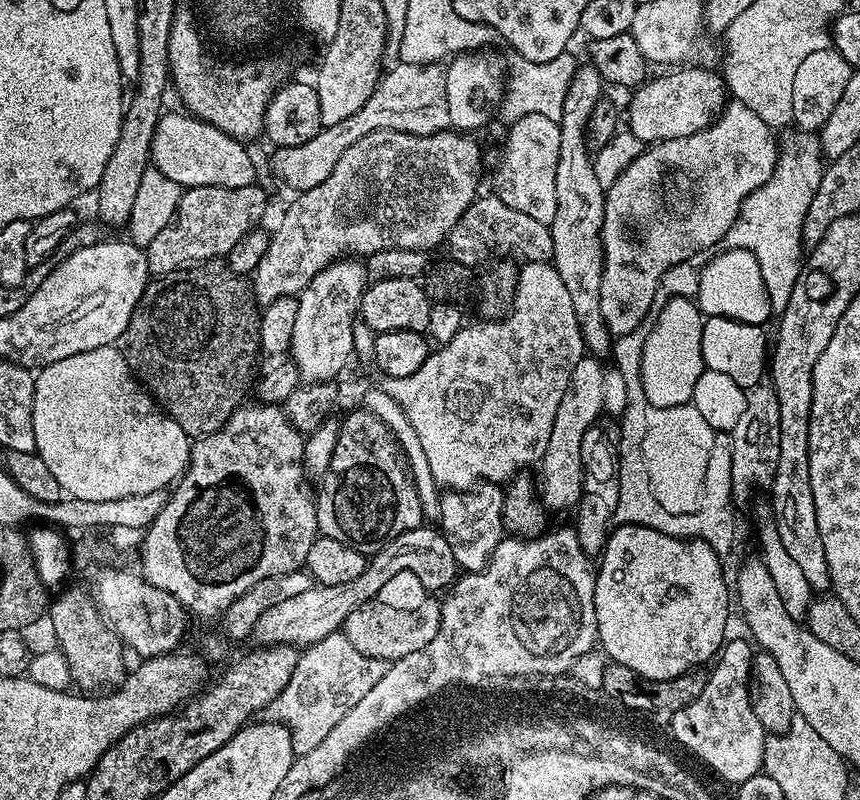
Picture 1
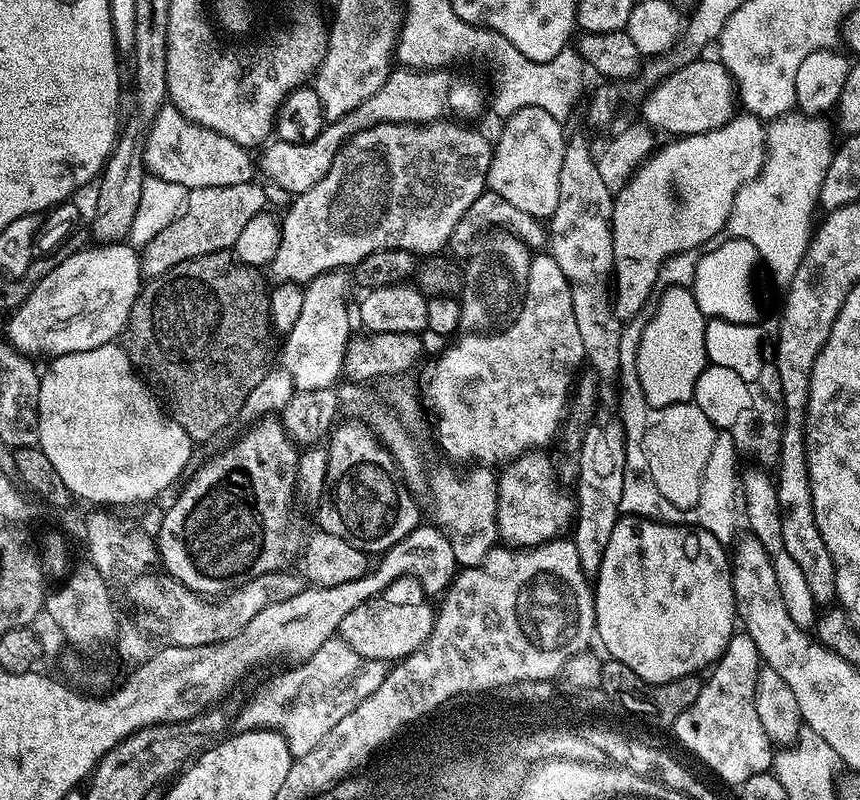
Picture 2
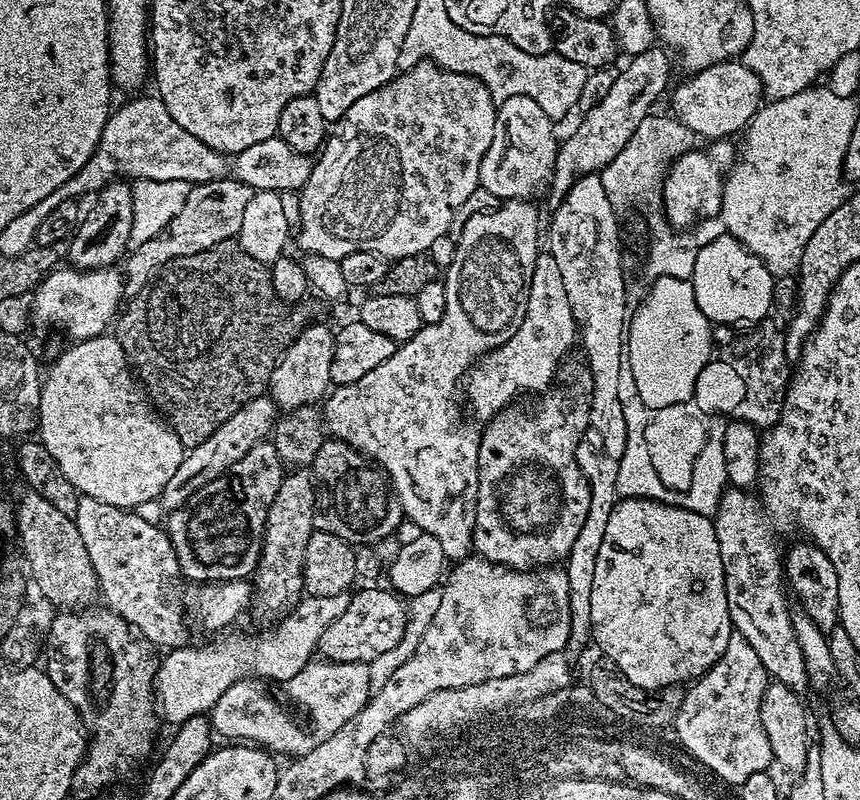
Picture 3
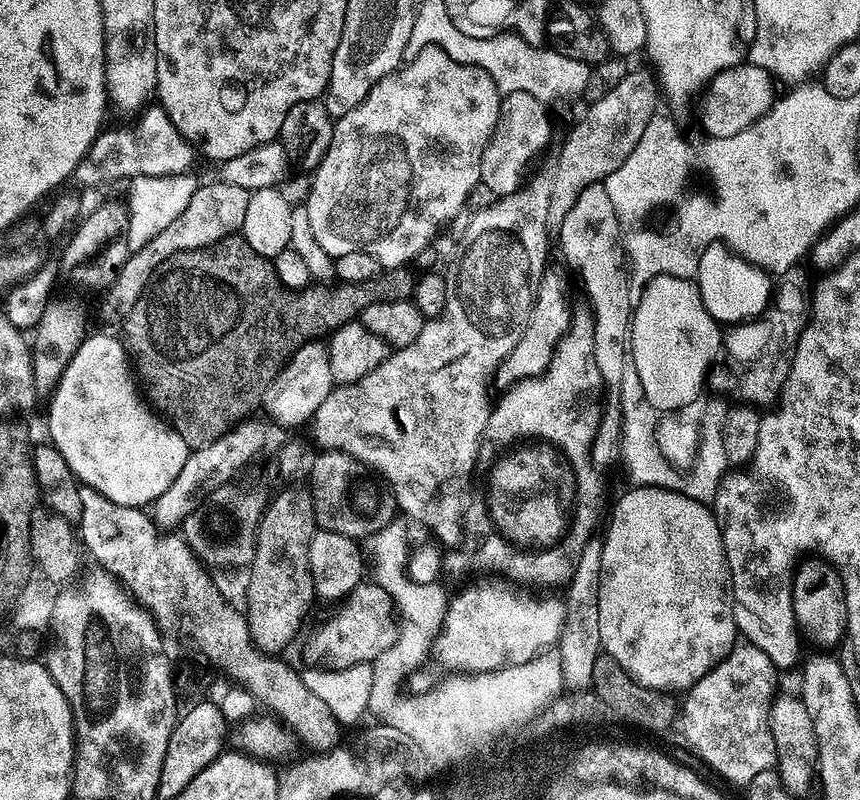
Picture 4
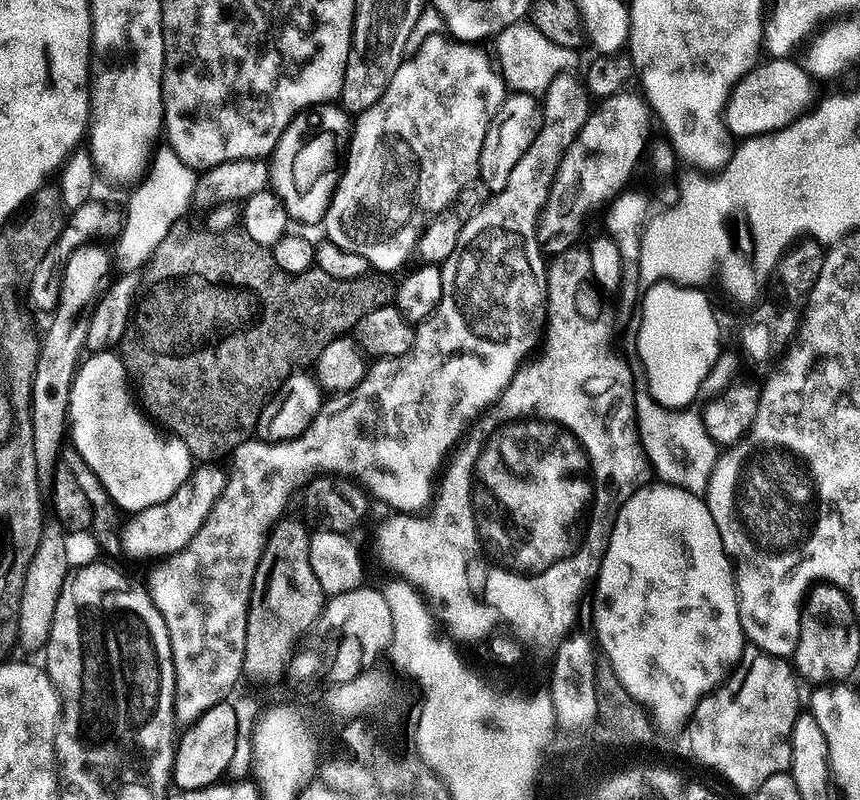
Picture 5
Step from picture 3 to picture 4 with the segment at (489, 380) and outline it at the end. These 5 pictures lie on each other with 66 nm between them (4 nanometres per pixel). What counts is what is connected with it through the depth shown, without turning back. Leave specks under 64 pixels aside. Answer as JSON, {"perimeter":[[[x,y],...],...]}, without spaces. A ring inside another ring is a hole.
{"perimeter":[[[545,271],[544,275],[539,277],[538,283],[534,288],[534,299],[532,301],[532,313],[528,319],[528,324],[524,328],[522,338],[514,350],[506,359],[500,361],[500,367],[496,370],[495,379],[508,380],[515,382],[525,378],[540,375],[552,357],[552,351],[556,348],[557,341],[567,333],[570,327],[568,320],[568,306],[564,302],[564,294],[561,289],[564,286],[564,276],[560,272]]]}

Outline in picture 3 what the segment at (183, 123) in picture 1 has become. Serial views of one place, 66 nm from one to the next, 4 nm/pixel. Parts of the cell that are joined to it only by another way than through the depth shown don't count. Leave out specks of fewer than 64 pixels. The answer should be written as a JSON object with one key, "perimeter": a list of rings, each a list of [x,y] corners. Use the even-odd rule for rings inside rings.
{"perimeter":[[[143,96],[129,99],[132,101],[120,108],[118,106],[109,115],[99,144],[82,170],[42,198],[48,213],[52,213],[61,203],[81,199],[80,196],[92,192],[99,193],[119,178],[204,184],[206,181],[225,179],[229,175],[230,162],[223,153],[214,151],[178,125],[158,96]]]}

